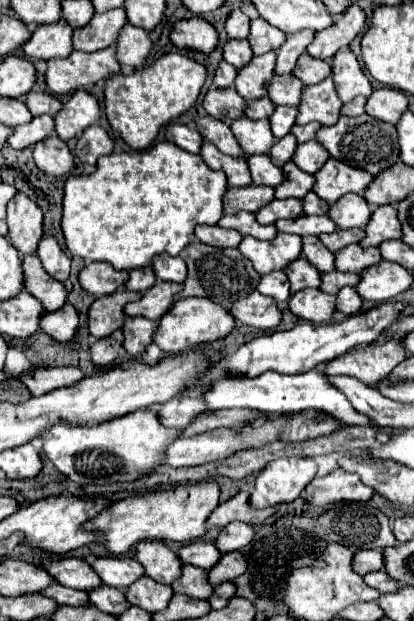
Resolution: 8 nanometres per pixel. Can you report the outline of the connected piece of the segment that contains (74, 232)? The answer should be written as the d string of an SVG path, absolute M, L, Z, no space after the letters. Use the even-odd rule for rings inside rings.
M158 141L154 147L146 149L146 151L130 151L130 153L110 153L98 159L96 171L90 175L70 175L66 181L66 193L64 193L64 217L62 217L62 231L66 237L66 245L70 249L72 255L78 255L82 259L90 259L90 261L106 261L116 269L138 269L138 267L146 267L152 263L152 259L160 253L168 253L168 255L180 255L194 237L194 227L196 225L216 225L220 221L222 213L222 199L228 191L228 181L224 171L212 171L200 155L192 155L180 147L176 147L170 141Z

